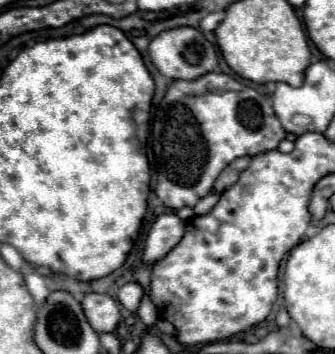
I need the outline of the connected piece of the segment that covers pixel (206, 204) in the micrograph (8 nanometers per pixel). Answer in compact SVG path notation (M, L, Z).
M211 192L211 194L207 194L205 198L201 198L201 200L195 204L195 208L193 208L193 210L195 210L195 214L197 214L197 216L207 214L207 212L209 212L209 210L211 210L211 208L217 204L219 196L221 196L219 192Z

